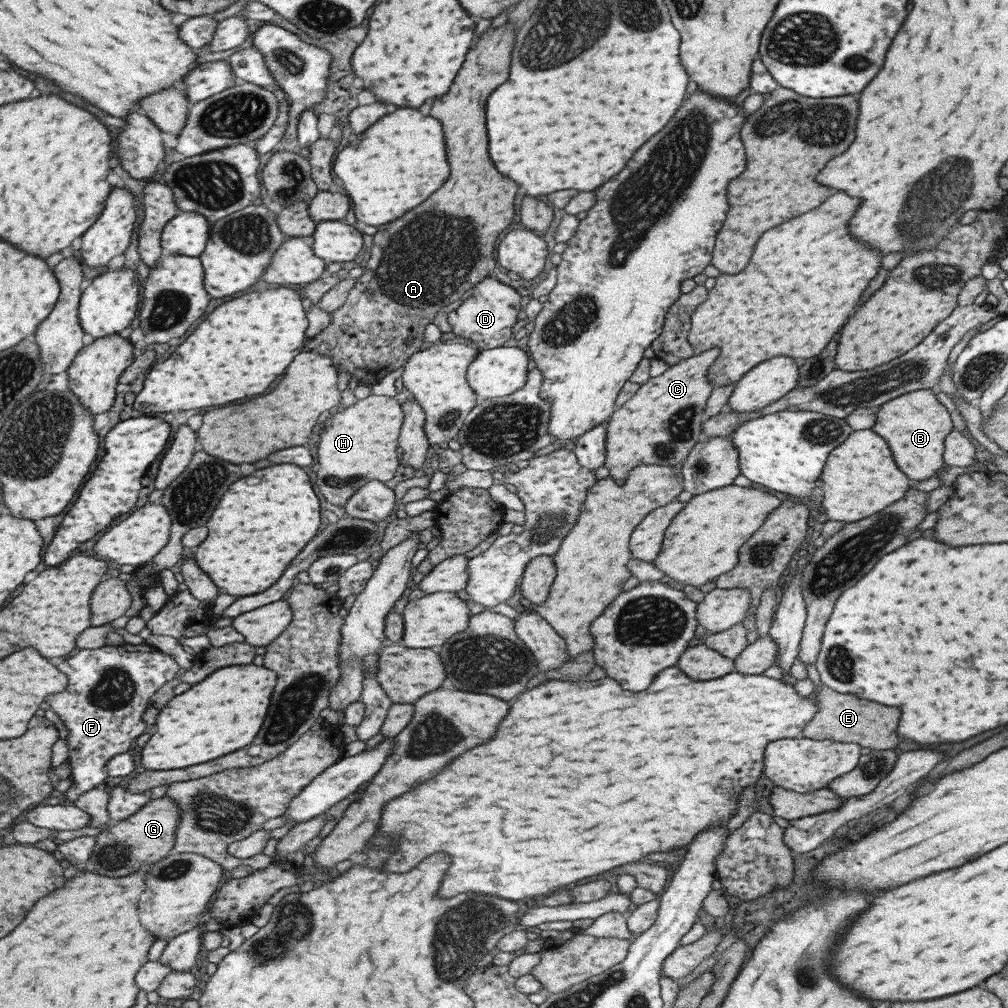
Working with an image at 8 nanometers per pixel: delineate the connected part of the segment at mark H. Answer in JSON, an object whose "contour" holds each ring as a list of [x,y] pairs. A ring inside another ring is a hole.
{"contour":[[[371,393],[331,416],[331,424],[321,434],[317,446],[319,478],[329,478],[329,486],[339,488],[329,494],[329,504],[344,506],[352,492],[367,481],[387,482],[392,478],[395,468],[400,465],[395,450],[403,417],[395,398]]]}

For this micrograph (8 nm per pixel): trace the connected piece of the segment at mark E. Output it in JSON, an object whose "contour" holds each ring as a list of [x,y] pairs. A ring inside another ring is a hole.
{"contour":[[[806,664],[804,667],[814,687],[817,686],[813,699],[816,702],[817,712],[813,720],[809,720],[809,724],[803,728],[801,736],[811,740],[855,743],[863,748],[871,748],[873,751],[889,750],[899,744],[899,738],[895,734],[897,720],[899,720],[897,708],[885,708],[883,704],[873,704],[849,694],[837,694],[819,682],[814,664]]]}

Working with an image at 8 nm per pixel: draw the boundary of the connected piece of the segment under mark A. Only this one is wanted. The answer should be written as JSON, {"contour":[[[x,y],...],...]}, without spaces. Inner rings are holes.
{"contour":[[[511,22],[497,28],[487,28],[481,38],[477,38],[475,46],[471,46],[471,50],[465,54],[465,60],[449,92],[441,98],[435,98],[431,106],[431,116],[441,122],[445,132],[445,152],[451,168],[449,180],[445,180],[445,184],[441,184],[441,188],[433,196],[405,212],[401,218],[393,220],[393,224],[381,224],[376,228],[377,232],[371,237],[373,243],[369,258],[362,267],[363,273],[354,279],[345,302],[331,313],[328,330],[307,342],[305,350],[330,356],[337,370],[347,373],[349,378],[354,376],[358,383],[371,386],[399,366],[403,366],[409,356],[419,351],[419,346],[423,344],[421,334],[425,325],[431,322],[438,309],[455,302],[463,292],[498,268],[497,262],[493,260],[493,246],[499,234],[509,226],[513,218],[513,200],[517,184],[501,176],[487,156],[483,108],[485,98],[507,80],[509,56],[515,38],[513,30]],[[408,335],[413,338],[411,343],[406,345],[404,340]]]}

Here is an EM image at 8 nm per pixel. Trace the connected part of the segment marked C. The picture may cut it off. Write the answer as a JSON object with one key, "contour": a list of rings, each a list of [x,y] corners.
{"contour":[[[711,348],[711,350],[704,350],[703,352],[696,352],[691,355],[689,358],[684,358],[679,360],[677,364],[673,366],[668,366],[667,370],[655,378],[649,378],[647,382],[644,382],[639,386],[635,395],[628,399],[625,403],[619,406],[617,411],[613,411],[610,417],[608,418],[608,423],[606,424],[606,437],[605,437],[605,452],[604,452],[604,466],[607,468],[608,475],[617,483],[622,484],[628,475],[628,472],[639,465],[644,464],[658,464],[659,466],[671,466],[681,462],[689,454],[689,451],[692,449],[692,446],[701,439],[701,430],[700,424],[701,420],[704,418],[704,406],[706,405],[707,397],[712,391],[712,384],[710,380],[705,378],[705,373],[709,369],[709,365],[717,358],[717,348]]]}

